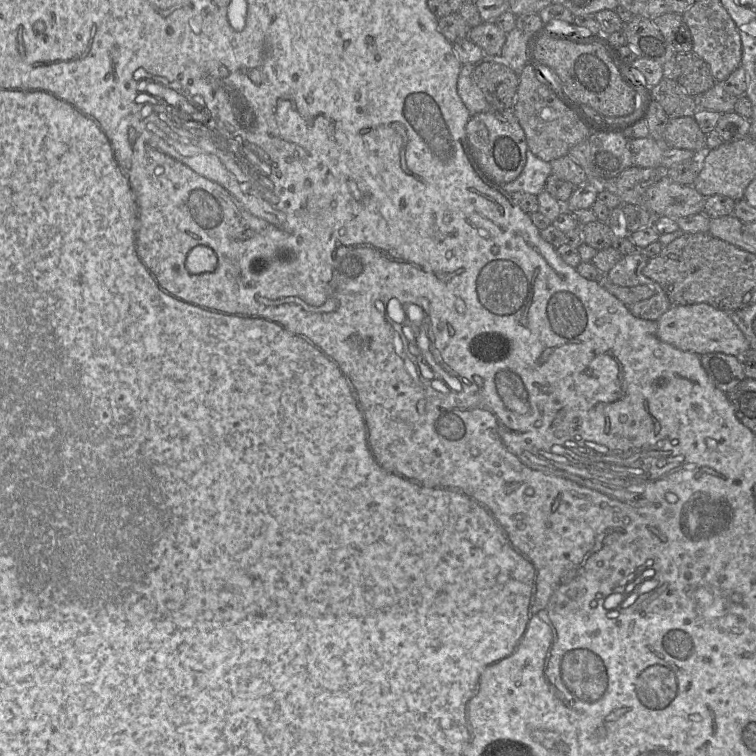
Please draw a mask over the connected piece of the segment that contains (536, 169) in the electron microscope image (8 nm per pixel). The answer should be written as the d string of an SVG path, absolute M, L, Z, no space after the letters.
M531 152L526 153L526 162L517 179L502 186L503 189L511 194L514 192L524 192L538 195L545 189L547 178L552 174L551 165Z

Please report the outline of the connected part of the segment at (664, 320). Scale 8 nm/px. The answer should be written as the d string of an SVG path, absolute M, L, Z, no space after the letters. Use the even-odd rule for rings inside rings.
M707 303L670 307L657 320L657 337L675 348L698 355L724 353L738 356L750 348L749 341L731 319L731 313Z

